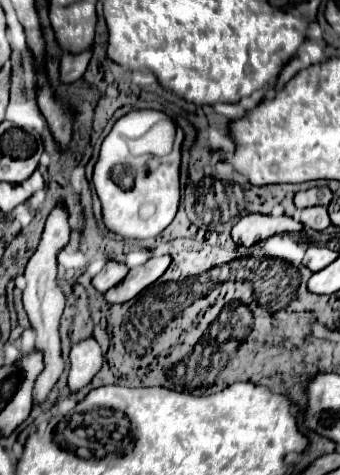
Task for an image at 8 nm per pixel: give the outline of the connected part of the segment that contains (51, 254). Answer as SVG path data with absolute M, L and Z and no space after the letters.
M57 202L45 222L45 230L43 230L43 238L35 250L35 254L29 258L27 266L25 266L25 280L27 286L23 290L23 306L25 312L29 316L31 328L35 330L35 350L39 350L43 354L43 370L37 376L35 382L35 398L39 402L43 402L49 394L49 390L53 388L53 384L57 382L59 374L63 372L63 358L61 358L61 340L59 340L59 318L65 306L65 296L61 292L61 288L57 286L57 252L69 242L69 224L67 224L67 206L65 202Z

